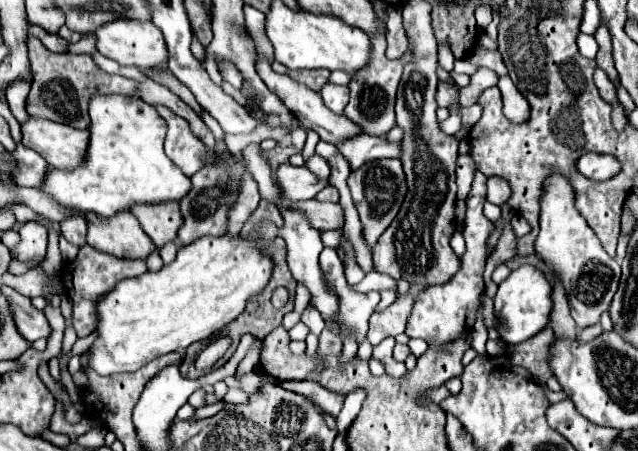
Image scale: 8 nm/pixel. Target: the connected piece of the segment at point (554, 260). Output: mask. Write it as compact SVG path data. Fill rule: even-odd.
M558 174L550 176L546 182L546 192L542 194L542 210L540 210L540 234L536 238L536 254L544 260L546 266L552 268L554 276L564 284L570 314L578 328L586 328L596 324L600 316L610 308L612 296L618 290L620 266L614 258L610 258L600 240L574 208L574 190L570 182Z

